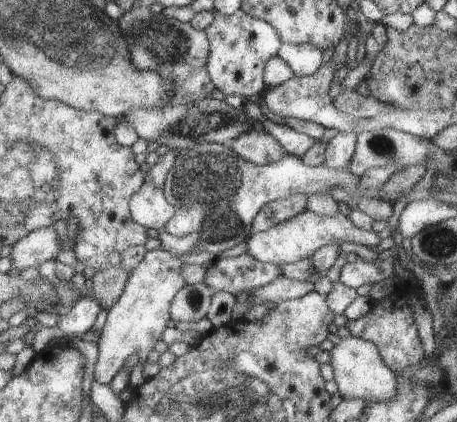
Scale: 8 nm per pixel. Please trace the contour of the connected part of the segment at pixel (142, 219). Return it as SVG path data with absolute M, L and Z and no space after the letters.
M151 171L146 173L145 183L132 196L129 203L132 219L149 229L163 231L176 210L165 196L163 188L152 183Z

